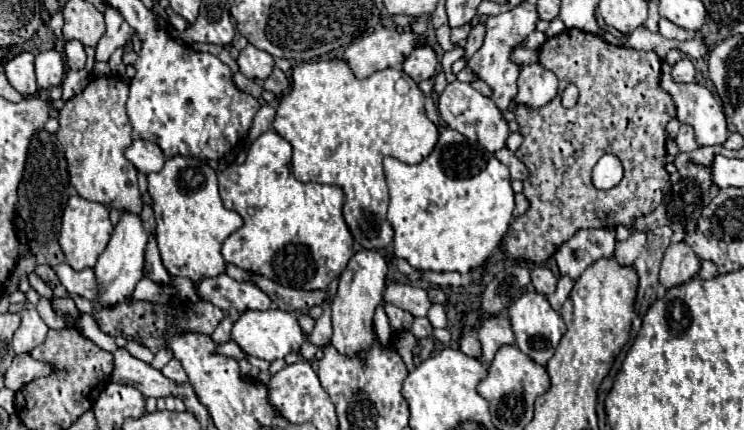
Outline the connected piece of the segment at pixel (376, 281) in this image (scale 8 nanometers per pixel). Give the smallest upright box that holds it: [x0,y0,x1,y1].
[331,249,387,355]

